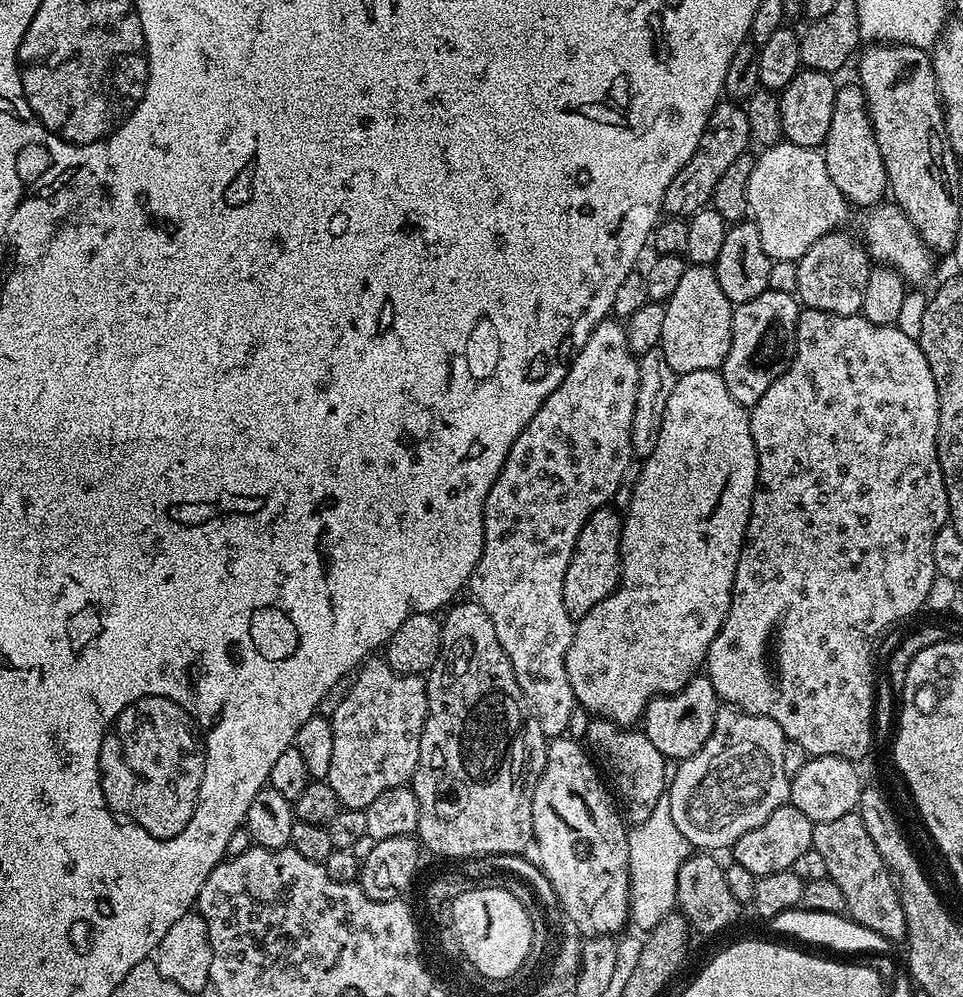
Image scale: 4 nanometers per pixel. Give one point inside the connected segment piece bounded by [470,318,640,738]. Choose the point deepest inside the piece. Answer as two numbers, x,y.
573,455

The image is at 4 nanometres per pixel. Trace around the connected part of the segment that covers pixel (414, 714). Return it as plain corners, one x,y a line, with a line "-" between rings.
380,658
369,659
351,677
346,698
342,698
338,710
334,710
330,718
334,730
334,754
330,754
327,783
343,807
366,809
378,794
391,788
403,788
411,781
418,766
420,739
427,717
428,689
421,677
398,674

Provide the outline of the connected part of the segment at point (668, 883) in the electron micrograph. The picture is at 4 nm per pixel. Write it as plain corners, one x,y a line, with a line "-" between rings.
663,798
654,806
653,813
628,834
628,918
631,927
641,928
636,930
647,934
674,911
678,870
689,854
688,839
678,826
674,826
670,802

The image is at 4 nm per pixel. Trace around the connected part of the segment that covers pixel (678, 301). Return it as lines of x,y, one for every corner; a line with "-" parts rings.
707,264
685,267
678,287
664,304
665,317
659,342
666,362
670,362
677,374
723,369
730,350
733,307
726,294
722,294
722,286
718,286
715,267

